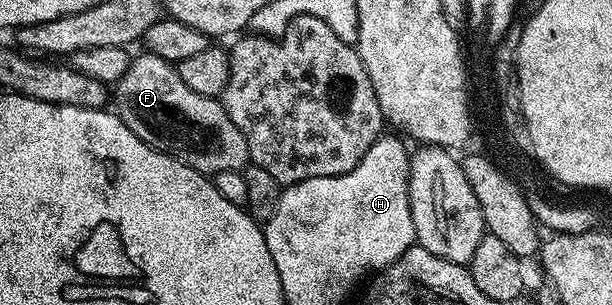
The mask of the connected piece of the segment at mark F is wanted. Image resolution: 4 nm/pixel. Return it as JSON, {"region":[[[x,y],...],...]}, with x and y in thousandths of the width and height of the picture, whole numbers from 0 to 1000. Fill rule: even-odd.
{"region":[[[229,174],[216,190],[204,252],[185,275],[185,364],[230,462],[281,508],[330,574],[350,580],[369,561],[397,561],[410,534],[400,449],[394,423],[374,397],[363,334],[315,305],[315,292],[296,266],[291,216],[255,180]]]}

